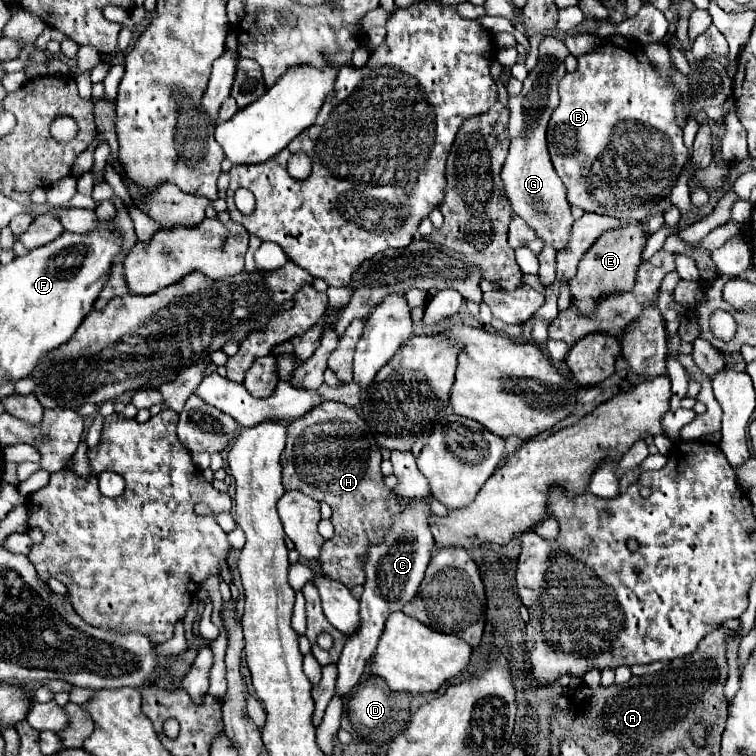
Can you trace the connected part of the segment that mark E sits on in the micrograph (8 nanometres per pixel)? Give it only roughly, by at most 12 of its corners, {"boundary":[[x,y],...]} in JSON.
{"boundary":[[647,229],[607,231],[569,281],[581,315],[633,287]]}

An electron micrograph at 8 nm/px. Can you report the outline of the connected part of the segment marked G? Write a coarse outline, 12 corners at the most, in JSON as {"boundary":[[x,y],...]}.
{"boundary":[[563,41],[509,97],[501,171],[513,215],[555,247],[575,219],[545,133],[567,73]]}

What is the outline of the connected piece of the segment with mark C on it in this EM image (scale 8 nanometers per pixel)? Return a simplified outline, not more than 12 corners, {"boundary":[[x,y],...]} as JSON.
{"boundary":[[391,451],[411,499],[369,547],[361,627],[337,663],[347,697],[385,619],[417,597],[433,551],[429,485],[411,451]]}

